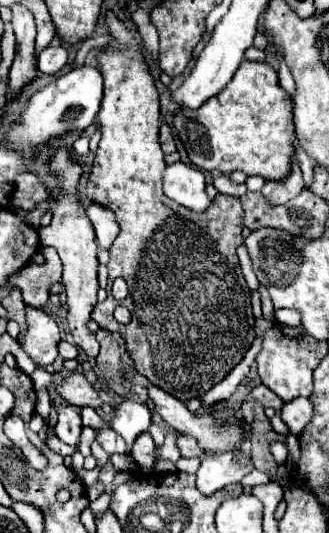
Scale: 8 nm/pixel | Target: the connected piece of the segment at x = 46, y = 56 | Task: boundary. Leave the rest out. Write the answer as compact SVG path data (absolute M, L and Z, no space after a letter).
M48 46L38 54L38 68L44 74L56 74L68 62L68 52L62 46Z

